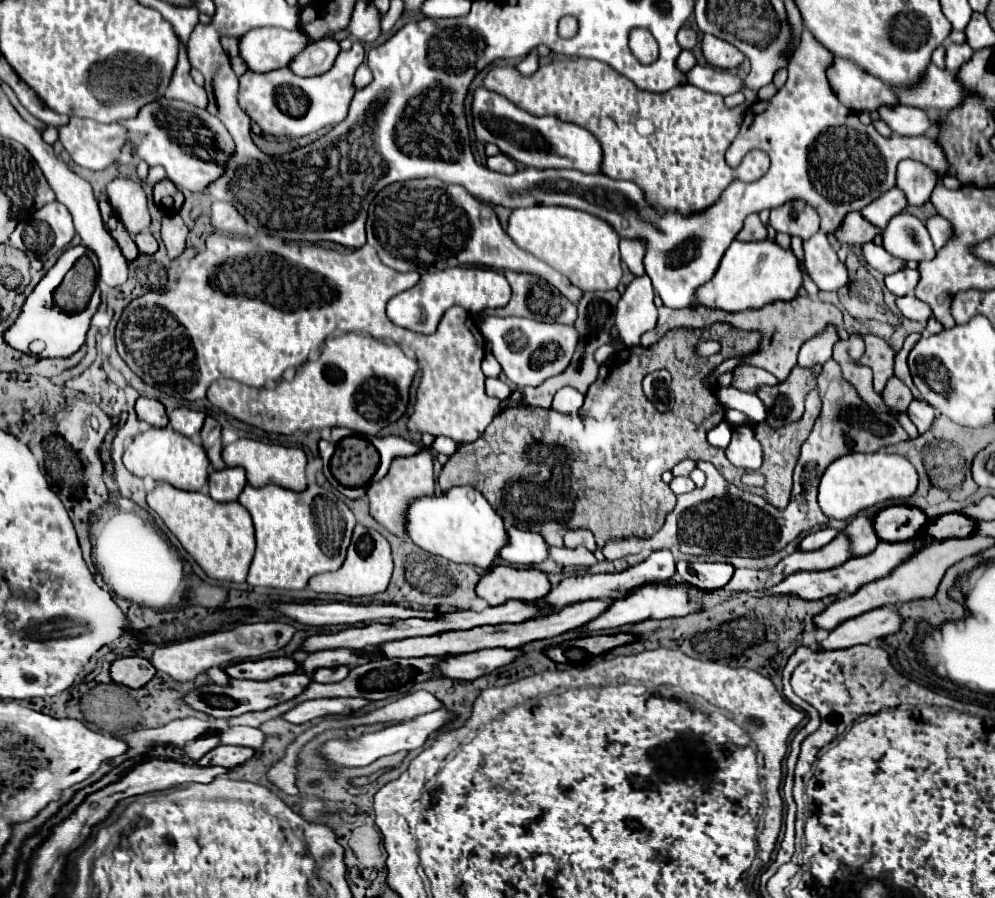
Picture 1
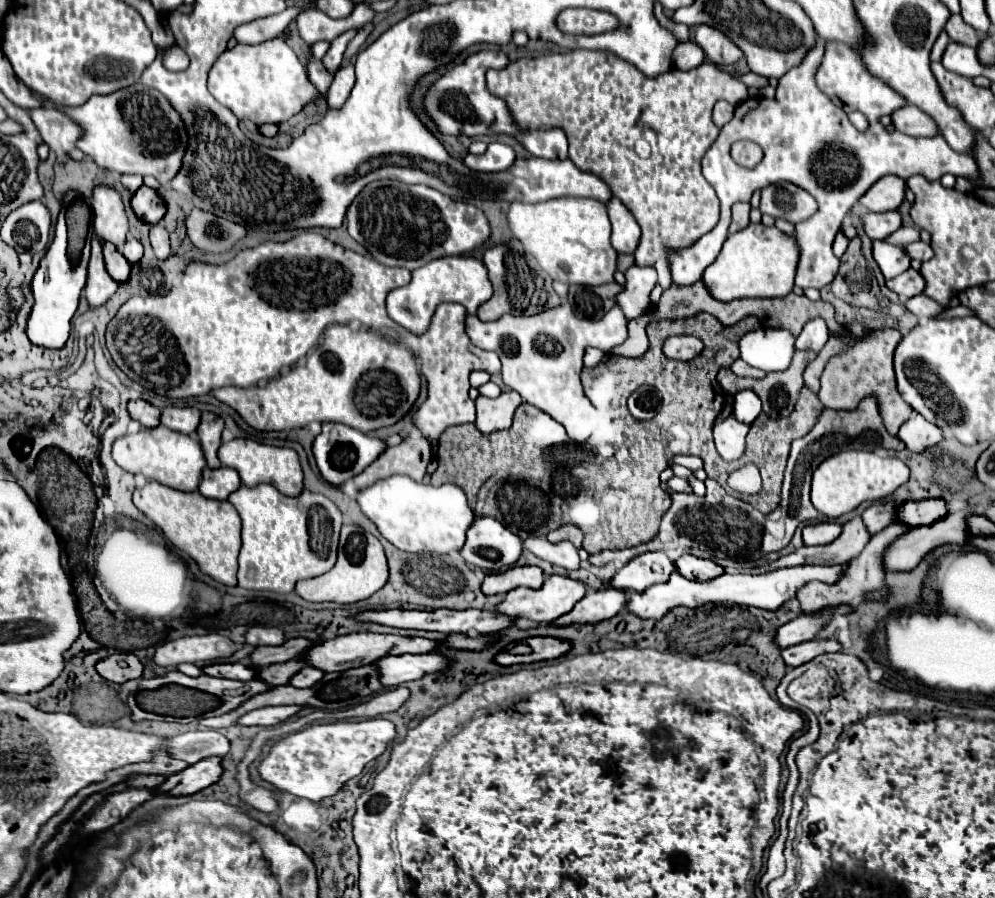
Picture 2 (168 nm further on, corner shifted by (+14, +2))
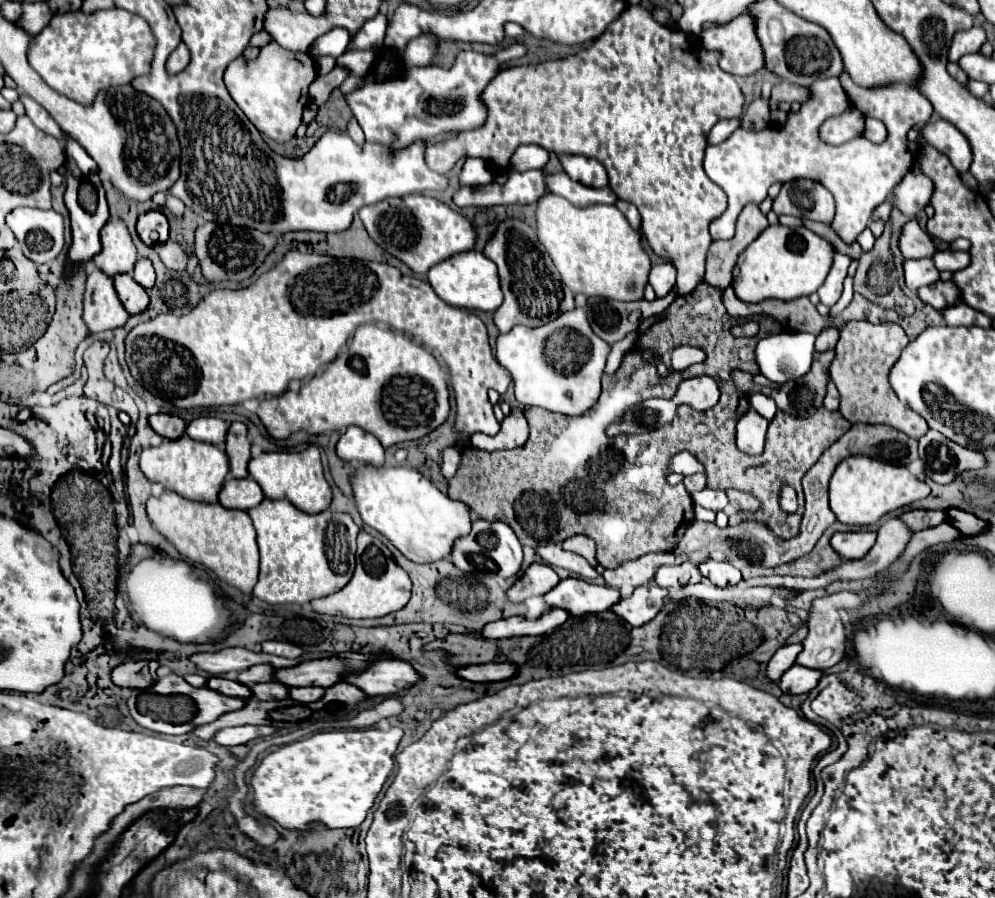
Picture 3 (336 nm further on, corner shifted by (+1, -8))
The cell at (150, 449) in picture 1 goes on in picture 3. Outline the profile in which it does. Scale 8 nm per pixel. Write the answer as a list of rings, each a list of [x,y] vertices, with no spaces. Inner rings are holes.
[[[164,440],[156,448],[142,450],[140,470],[148,476],[150,482],[158,482],[166,490],[172,490],[184,498],[196,502],[218,502],[218,492],[228,474],[228,456],[214,444],[202,444],[198,440],[192,442]]]

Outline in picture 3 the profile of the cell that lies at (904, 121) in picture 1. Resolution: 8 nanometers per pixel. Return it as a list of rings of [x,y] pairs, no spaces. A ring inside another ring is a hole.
[[[932,118],[926,126],[920,128],[920,136],[926,140],[926,144],[946,154],[958,172],[968,172],[972,162],[970,144],[956,126],[942,118]]]

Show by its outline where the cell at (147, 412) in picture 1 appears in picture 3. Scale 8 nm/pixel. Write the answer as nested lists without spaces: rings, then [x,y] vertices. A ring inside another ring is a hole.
[[[154,414],[148,418],[150,426],[154,432],[158,432],[164,438],[180,438],[184,434],[184,420],[180,416],[172,416],[172,414]]]

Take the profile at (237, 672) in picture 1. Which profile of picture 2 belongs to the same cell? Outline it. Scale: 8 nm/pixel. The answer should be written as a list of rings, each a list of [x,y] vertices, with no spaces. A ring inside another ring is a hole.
[[[209,664],[209,666],[203,666],[203,672],[207,676],[243,680],[243,682],[255,678],[255,670],[251,666],[243,666],[243,664]]]

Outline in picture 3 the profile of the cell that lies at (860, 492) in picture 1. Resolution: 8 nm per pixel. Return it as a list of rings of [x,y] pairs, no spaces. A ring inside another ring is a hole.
[[[850,456],[838,464],[830,480],[830,510],[842,524],[868,526],[878,522],[884,514],[922,500],[930,488],[912,476],[904,466],[892,466],[868,456]]]

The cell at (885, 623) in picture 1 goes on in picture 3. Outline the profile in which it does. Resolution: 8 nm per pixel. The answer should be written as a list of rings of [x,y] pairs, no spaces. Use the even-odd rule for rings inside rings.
[[[794,664],[788,668],[780,678],[780,688],[790,694],[806,694],[810,692],[824,672],[818,672],[816,668],[802,668],[800,664]]]

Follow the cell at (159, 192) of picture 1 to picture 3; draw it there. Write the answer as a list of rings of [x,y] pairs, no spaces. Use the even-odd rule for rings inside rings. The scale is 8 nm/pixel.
[[[150,210],[138,216],[136,230],[146,246],[156,246],[168,240],[168,220],[160,210]]]

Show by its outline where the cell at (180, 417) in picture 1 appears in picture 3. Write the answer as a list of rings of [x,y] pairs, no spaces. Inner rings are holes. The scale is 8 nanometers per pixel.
[[[200,416],[186,426],[186,436],[214,446],[224,446],[226,430],[228,430],[228,424],[224,420],[212,418],[212,416]]]

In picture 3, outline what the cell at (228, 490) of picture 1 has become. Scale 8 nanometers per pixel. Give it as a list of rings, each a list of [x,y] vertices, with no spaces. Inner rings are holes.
[[[226,478],[220,490],[220,504],[224,508],[250,510],[262,502],[262,488],[252,478]]]

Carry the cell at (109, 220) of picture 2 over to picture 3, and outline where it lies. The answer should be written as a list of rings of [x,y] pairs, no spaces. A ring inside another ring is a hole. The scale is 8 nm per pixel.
[[[108,220],[100,232],[102,252],[94,258],[94,264],[110,276],[132,272],[138,260],[136,246],[124,220]]]

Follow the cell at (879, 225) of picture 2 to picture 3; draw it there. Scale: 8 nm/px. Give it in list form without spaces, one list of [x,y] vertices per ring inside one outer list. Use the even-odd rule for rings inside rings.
[[[914,218],[902,226],[900,238],[898,238],[898,248],[904,258],[924,258],[924,256],[930,258],[936,252],[936,246],[934,246],[930,234],[924,232]]]

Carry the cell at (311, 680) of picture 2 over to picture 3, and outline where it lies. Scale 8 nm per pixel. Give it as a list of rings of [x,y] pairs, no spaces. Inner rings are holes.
[[[290,688],[290,698],[300,704],[316,702],[324,696],[324,688]]]

